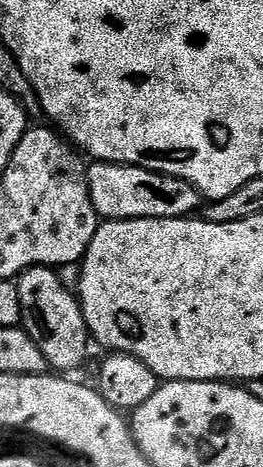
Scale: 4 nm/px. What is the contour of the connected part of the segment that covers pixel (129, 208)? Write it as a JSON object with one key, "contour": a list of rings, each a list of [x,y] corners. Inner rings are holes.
{"contour":[[[93,162],[88,165],[89,193],[91,202],[95,206],[98,217],[102,221],[107,220],[134,220],[135,218],[189,218],[193,212],[202,207],[203,197],[195,186],[191,186],[186,180],[180,180],[174,176],[164,176],[162,172],[148,172],[145,168],[132,168],[130,164],[106,164]]]}

